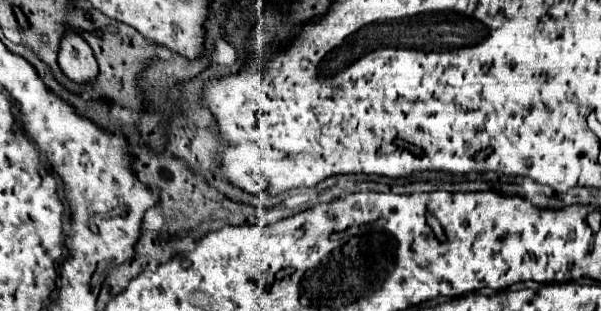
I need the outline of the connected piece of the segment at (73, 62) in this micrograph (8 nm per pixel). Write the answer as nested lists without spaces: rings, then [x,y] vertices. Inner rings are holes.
[[[65,33],[59,49],[59,67],[75,83],[89,83],[97,77],[97,61],[93,49],[77,33]]]

